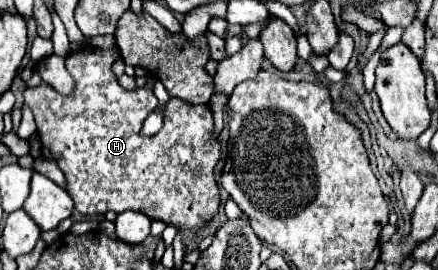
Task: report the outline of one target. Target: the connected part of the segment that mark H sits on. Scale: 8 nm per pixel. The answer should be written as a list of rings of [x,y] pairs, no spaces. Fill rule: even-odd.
[[[92,46],[70,52],[66,56],[66,70],[76,80],[76,86],[74,92],[68,96],[58,94],[54,88],[46,86],[46,82],[24,90],[26,106],[30,106],[36,118],[38,136],[42,126],[42,136],[40,136],[42,156],[48,160],[56,160],[56,164],[66,176],[68,182],[66,190],[72,196],[76,210],[82,214],[106,214],[108,210],[114,212],[138,210],[148,218],[198,230],[218,212],[220,204],[214,180],[214,166],[220,158],[220,146],[218,140],[212,138],[214,124],[212,124],[210,106],[206,104],[192,106],[180,98],[170,98],[162,130],[154,136],[140,136],[140,126],[144,118],[158,106],[158,100],[152,92],[154,76],[148,74],[148,84],[142,88],[124,90],[112,72],[112,62],[116,60],[114,52],[116,52],[114,48],[100,50]]]

